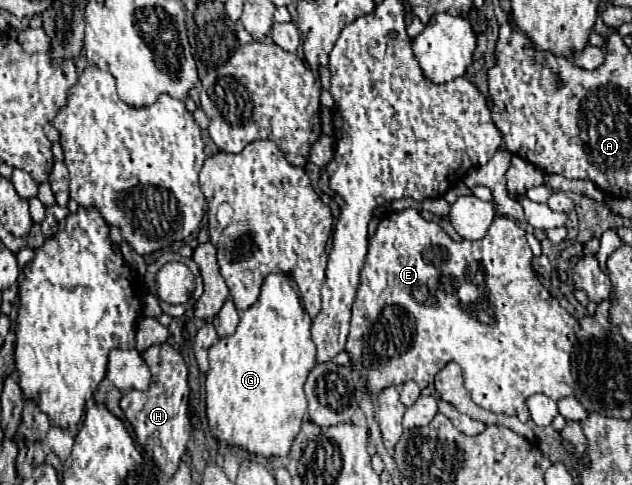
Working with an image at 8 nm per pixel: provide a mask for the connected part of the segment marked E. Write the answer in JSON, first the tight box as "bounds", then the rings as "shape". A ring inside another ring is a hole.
{"bounds":[346,209,574,415],"shape":[[[404,209],[404,211],[394,211],[380,219],[378,229],[374,237],[370,239],[368,245],[368,257],[366,265],[362,269],[360,277],[360,289],[356,295],[356,301],[352,305],[352,321],[350,321],[350,335],[346,341],[346,353],[350,357],[352,371],[358,373],[358,379],[366,385],[366,389],[372,395],[378,395],[386,387],[402,387],[406,381],[418,383],[420,389],[426,385],[434,383],[434,375],[450,361],[456,361],[464,369],[464,387],[472,395],[472,401],[480,405],[486,411],[492,413],[504,413],[504,415],[520,415],[526,411],[526,399],[534,393],[544,393],[552,399],[562,399],[574,393],[574,379],[570,373],[570,353],[574,345],[574,327],[570,325],[570,313],[560,307],[558,299],[552,297],[546,287],[538,281],[534,269],[532,269],[532,249],[526,243],[524,229],[516,219],[510,217],[496,217],[494,223],[490,225],[488,233],[480,241],[454,241],[448,237],[448,233],[436,223],[436,221],[426,221],[418,209]],[[468,267],[478,267],[478,281],[474,281],[468,273]]]}

